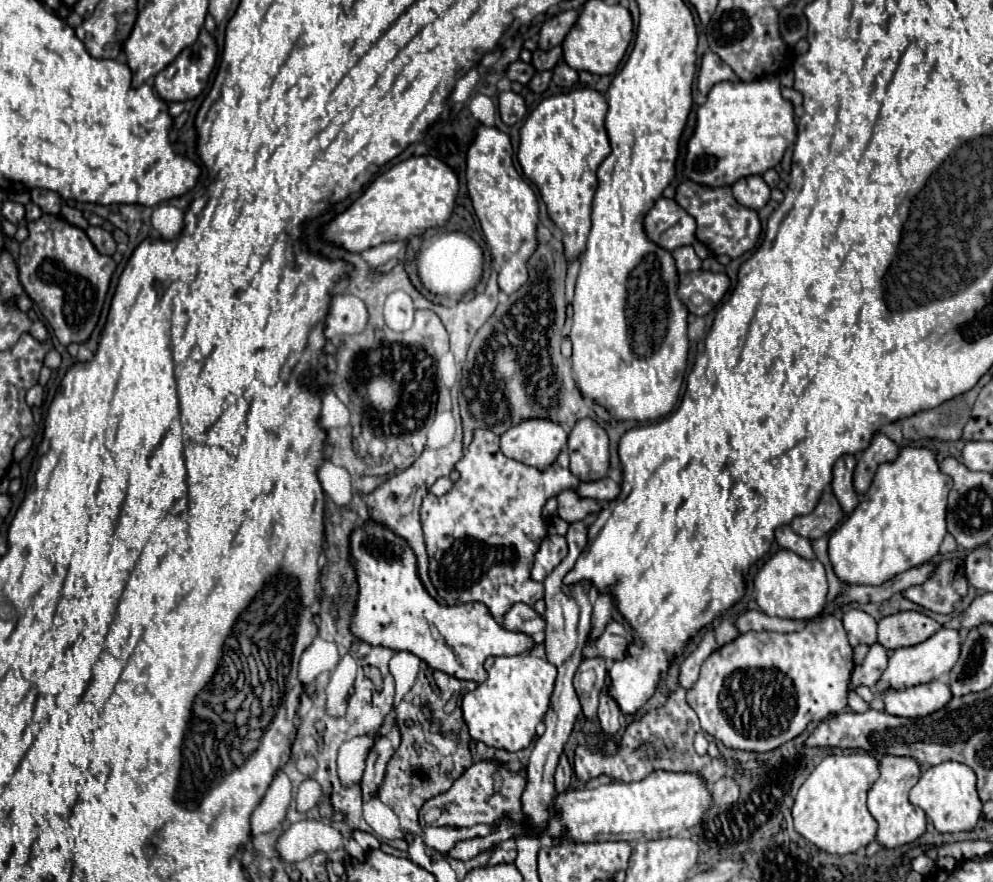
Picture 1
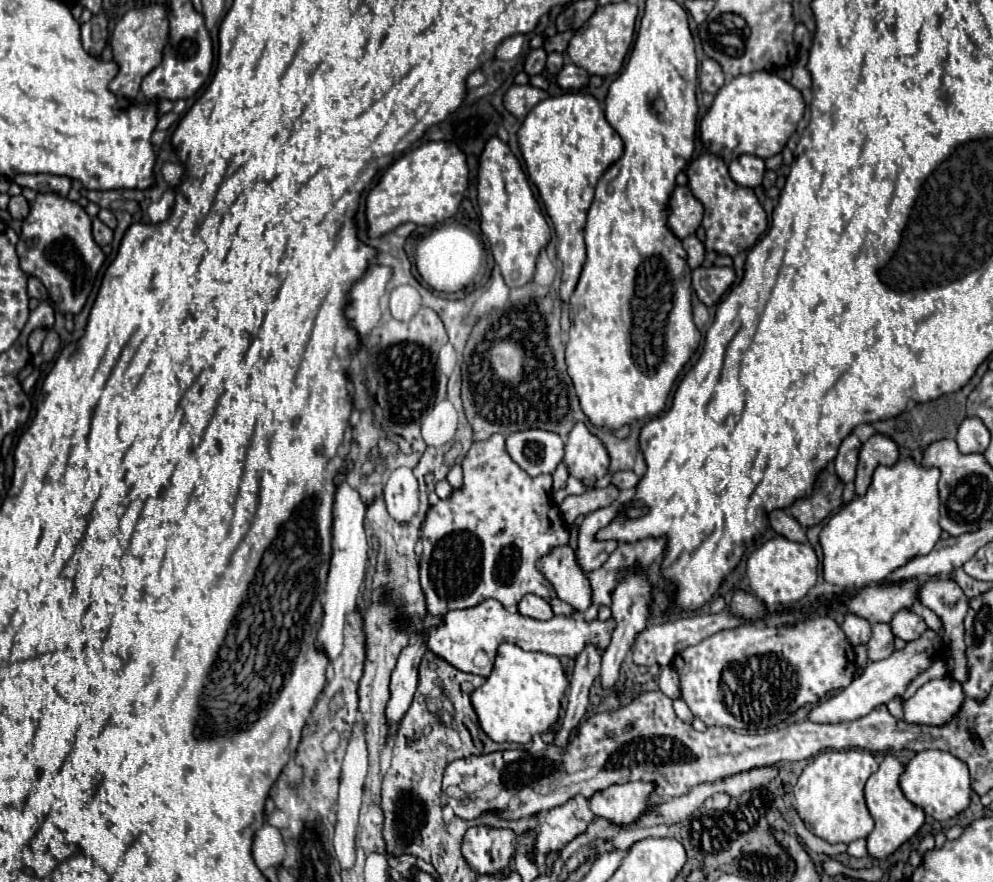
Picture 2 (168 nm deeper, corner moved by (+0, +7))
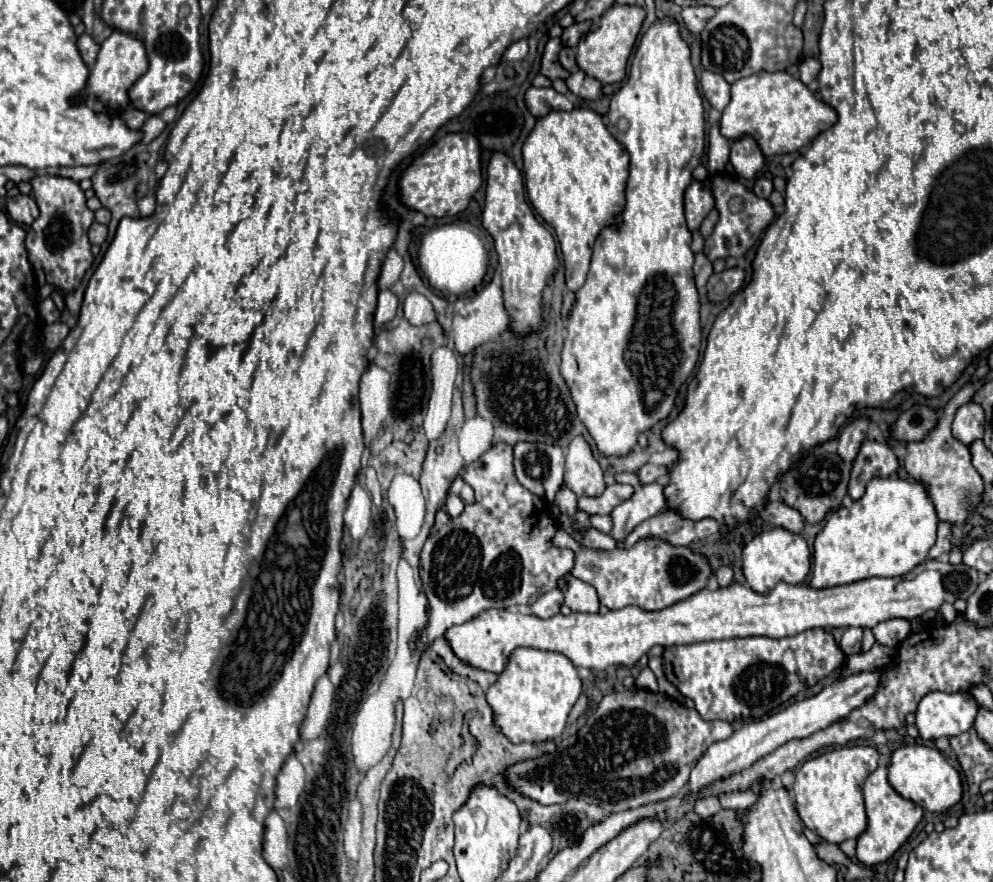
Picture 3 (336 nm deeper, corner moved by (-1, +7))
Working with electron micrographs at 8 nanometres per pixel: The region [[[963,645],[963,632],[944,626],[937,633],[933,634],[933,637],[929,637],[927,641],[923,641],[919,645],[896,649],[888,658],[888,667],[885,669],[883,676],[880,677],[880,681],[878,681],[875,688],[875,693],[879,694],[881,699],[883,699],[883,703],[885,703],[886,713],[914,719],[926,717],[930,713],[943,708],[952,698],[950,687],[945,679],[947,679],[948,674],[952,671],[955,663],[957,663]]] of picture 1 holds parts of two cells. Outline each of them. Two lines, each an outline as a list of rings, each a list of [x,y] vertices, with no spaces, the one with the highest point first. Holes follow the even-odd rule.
[[[944,626],[937,633],[933,634],[933,637],[929,637],[927,641],[923,641],[919,645],[896,649],[888,658],[888,667],[877,683],[875,693],[879,694],[887,689],[902,690],[913,685],[929,683],[929,681],[935,679],[947,679],[948,674],[959,659],[963,645],[963,632]]]
[[[932,680],[905,689],[887,689],[879,695],[885,703],[885,711],[898,717],[926,717],[939,711],[952,698],[947,680]]]

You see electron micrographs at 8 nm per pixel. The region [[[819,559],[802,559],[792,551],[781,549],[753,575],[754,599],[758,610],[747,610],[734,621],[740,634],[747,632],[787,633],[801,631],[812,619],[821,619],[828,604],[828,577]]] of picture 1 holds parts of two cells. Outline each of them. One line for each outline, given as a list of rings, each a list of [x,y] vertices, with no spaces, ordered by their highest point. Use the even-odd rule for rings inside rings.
[[[781,549],[772,555],[753,575],[754,599],[758,605],[758,610],[763,611],[769,617],[788,618],[794,621],[804,621],[810,623],[812,619],[821,619],[824,606],[828,604],[828,577],[825,574],[825,567],[819,559],[802,559],[792,551]]]
[[[747,610],[734,621],[740,634],[747,632],[778,632],[787,633],[801,631],[806,628],[806,622],[794,621],[788,618],[769,617],[760,610]]]

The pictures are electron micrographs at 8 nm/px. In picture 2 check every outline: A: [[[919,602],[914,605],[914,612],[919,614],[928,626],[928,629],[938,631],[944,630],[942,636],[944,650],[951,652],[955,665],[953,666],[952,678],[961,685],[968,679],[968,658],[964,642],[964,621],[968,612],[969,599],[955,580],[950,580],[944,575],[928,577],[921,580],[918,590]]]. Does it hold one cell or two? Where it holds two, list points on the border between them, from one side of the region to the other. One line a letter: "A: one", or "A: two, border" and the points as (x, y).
A: two, border (919, 602), (926, 605), (938, 617), (942, 628)

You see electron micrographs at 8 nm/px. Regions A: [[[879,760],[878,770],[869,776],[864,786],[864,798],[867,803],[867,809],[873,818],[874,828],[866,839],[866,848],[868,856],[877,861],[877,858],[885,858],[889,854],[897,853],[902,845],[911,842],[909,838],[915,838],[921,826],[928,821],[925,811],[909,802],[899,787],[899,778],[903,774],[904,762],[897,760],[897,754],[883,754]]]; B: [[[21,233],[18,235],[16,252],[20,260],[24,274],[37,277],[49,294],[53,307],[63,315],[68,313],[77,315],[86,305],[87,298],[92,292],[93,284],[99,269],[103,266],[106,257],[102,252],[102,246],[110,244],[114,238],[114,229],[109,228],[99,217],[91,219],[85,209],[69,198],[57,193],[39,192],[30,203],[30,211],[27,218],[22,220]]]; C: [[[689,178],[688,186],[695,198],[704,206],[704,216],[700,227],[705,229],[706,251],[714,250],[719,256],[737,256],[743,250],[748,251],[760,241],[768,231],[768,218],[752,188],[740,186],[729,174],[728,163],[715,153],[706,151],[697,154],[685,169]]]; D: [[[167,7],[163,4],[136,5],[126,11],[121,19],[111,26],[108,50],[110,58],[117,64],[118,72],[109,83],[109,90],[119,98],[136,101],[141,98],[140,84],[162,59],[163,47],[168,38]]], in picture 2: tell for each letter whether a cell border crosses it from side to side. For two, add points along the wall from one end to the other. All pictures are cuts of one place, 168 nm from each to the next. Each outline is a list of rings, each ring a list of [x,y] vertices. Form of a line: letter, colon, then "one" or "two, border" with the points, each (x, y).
A: one
B: two, border (92, 219), (91, 234), (94, 241), (100, 247)
C: one
D: one

